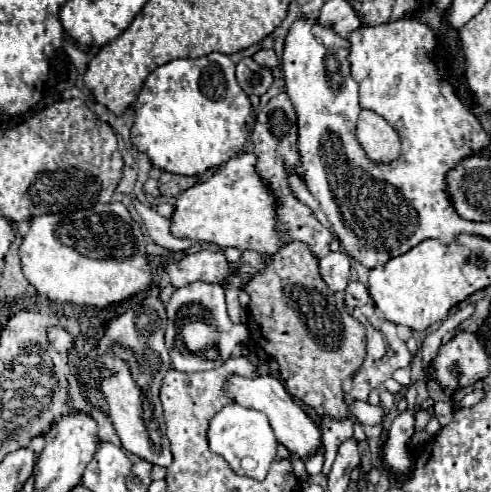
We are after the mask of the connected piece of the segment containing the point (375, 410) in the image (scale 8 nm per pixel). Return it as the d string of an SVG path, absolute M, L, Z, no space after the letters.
M353 402L347 406L349 414L361 422L361 424L379 424L383 420L383 408L381 406L371 406L369 402Z

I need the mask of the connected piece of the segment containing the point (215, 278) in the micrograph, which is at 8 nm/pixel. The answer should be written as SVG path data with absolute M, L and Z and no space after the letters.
M201 250L201 252L185 256L181 262L167 264L165 272L169 276L169 282L175 288L181 288L191 282L221 284L227 274L227 268L229 264L221 252Z

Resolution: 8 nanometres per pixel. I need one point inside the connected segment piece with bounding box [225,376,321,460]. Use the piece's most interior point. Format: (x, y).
(293, 428)

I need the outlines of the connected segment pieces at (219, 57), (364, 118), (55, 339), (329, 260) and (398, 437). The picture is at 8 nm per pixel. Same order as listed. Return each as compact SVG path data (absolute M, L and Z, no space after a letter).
M213 52L203 58L173 60L159 66L149 74L143 90L133 104L135 124L131 128L131 142L135 148L145 152L151 164L163 172L179 176L197 176L209 168L223 166L235 154L241 154L253 124L253 106L249 96L241 90L235 80L235 64L229 56Z
M361 110L357 140L373 162L393 162L401 154L401 140L393 126L371 110Z
M51 326L47 328L47 340L49 340L49 346L55 350L55 352L71 352L75 348L75 336L65 330L63 326Z
M329 252L325 258L319 260L319 274L333 294L345 292L351 276L349 258L343 252Z
M411 412L399 414L387 434L387 442L383 446L383 462L395 476L407 476L411 472L411 458L407 452L409 438L415 432L415 418Z

